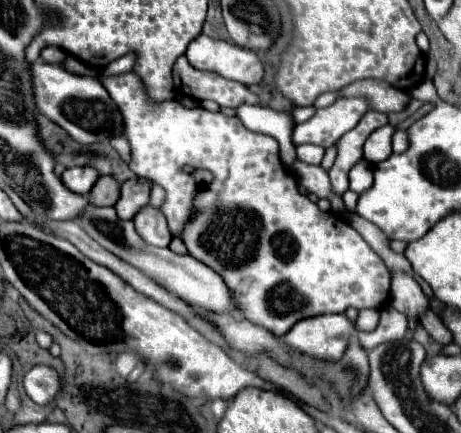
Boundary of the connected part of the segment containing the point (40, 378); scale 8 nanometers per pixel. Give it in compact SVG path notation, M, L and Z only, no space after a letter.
M34 366L24 374L24 390L38 406L46 406L60 392L60 376L50 366Z

